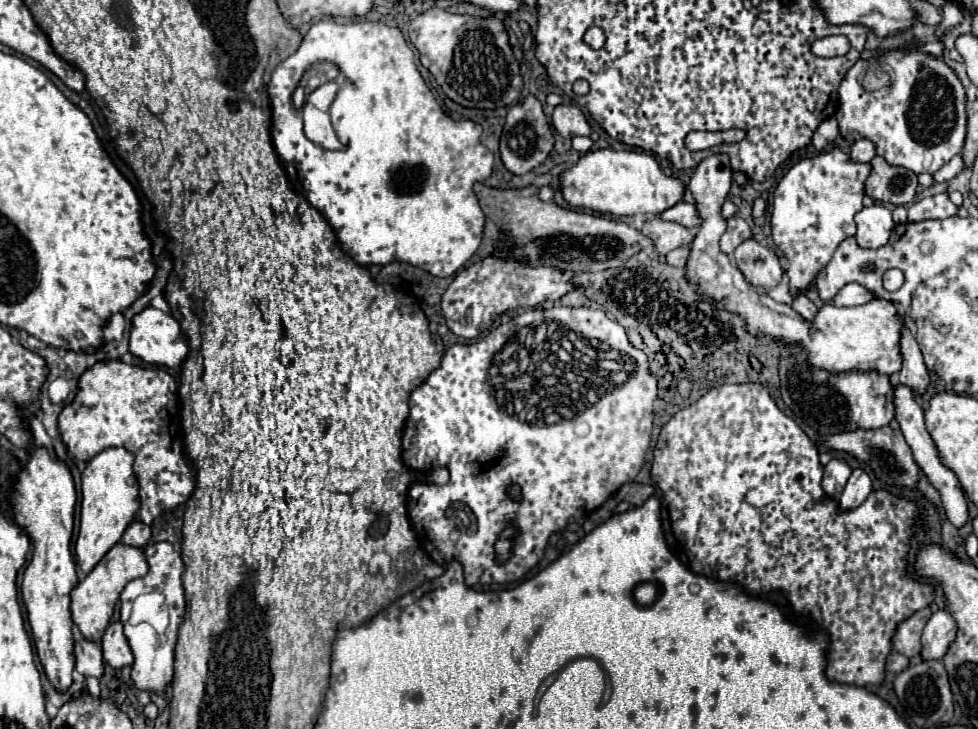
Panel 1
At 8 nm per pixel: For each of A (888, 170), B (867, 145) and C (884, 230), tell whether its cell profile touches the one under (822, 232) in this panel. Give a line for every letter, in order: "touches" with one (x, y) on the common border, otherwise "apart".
A: touches (867, 178)
B: touches (855, 160)
C: touches (855, 220)

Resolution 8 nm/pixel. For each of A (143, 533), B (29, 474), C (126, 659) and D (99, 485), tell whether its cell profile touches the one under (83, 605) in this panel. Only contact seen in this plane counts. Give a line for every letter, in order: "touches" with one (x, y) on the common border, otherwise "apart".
A: touches (130, 545)
B: touches (70, 601)
C: touches (104, 632)
D: touches (102, 557)

